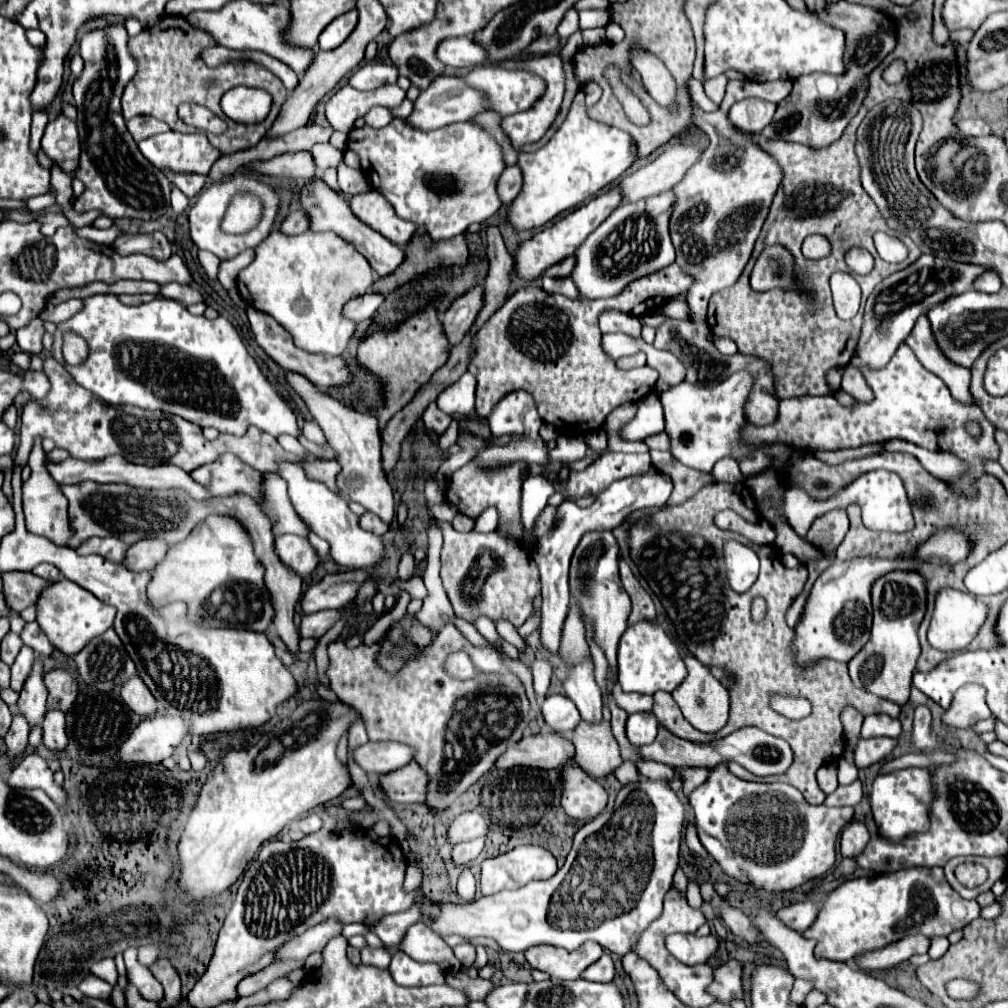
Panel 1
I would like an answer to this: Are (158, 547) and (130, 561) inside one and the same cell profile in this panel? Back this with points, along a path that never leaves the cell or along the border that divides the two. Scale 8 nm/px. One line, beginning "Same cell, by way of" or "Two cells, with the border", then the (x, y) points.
Same cell, by way of (144, 560)

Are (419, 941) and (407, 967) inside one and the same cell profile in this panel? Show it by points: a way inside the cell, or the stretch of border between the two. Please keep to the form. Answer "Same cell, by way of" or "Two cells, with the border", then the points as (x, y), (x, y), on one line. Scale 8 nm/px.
Two cells, with the border (400, 949), (413, 958), (413, 960), (417, 960), (417, 962), (438, 964), (444, 972)

